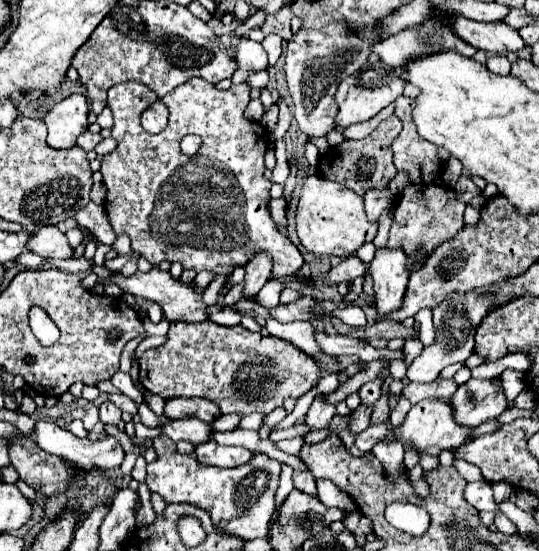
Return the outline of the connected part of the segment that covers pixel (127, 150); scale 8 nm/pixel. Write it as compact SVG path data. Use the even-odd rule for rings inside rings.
M191 78L191 80L187 80L185 84L181 84L179 88L171 90L169 94L165 94L165 96L161 98L161 100L165 102L165 106L169 108L169 124L167 124L167 128L165 128L163 132L159 132L159 134L147 134L147 132L141 128L139 116L141 116L141 112L143 112L151 102L157 100L157 94L155 94L151 88L147 88L145 84L133 82L133 80L115 84L115 86L109 90L109 100L107 100L107 104L109 104L109 108L111 108L111 112L113 112L113 118L115 118L115 124L113 124L113 138L115 138L117 146L115 146L115 150L113 150L111 154L107 154L107 156L101 160L103 184L105 184L105 188L107 188L105 212L107 212L107 216L109 216L109 222L111 222L111 226L113 226L113 232L115 232L117 236L127 234L127 236L131 238L131 248L133 248L137 254L141 254L145 260L149 260L153 266L157 266L157 264L161 264L163 260L167 260L167 262L179 262L179 264L183 264L185 270L195 270L195 272L209 270L209 272L213 272L215 276L229 276L237 266L245 266L247 260L251 260L251 256L255 256L255 252L259 252L259 248L263 248L263 252L267 252L267 254L273 258L273 270L271 270L271 276L273 276L273 278L291 276L291 274L295 274L295 272L303 266L303 256L299 254L299 250L295 248L295 244L293 244L285 234L279 232L279 228L277 228L277 224L273 222L271 212L269 212L269 200L271 200L271 198L269 198L269 188L271 188L271 180L265 178L265 170L267 170L267 168L265 168L265 152L267 152L267 146L269 146L269 142L267 142L267 140L269 140L269 132L267 132L267 128L265 128L263 124L251 122L251 120L245 120L245 118L243 118L243 110L245 110L245 106L247 106L247 102L251 100L249 94L251 94L251 86L245 84L245 82L243 82L243 84L237 84L237 86L231 86L229 90L221 92L221 90L217 90L213 84L209 84L209 82L203 80L203 78ZM187 134L197 134L197 136L201 136L201 140L203 140L203 144L201 144L201 148L197 150L195 156L187 156L187 154L183 154L181 148L179 148L183 136L187 136Z

